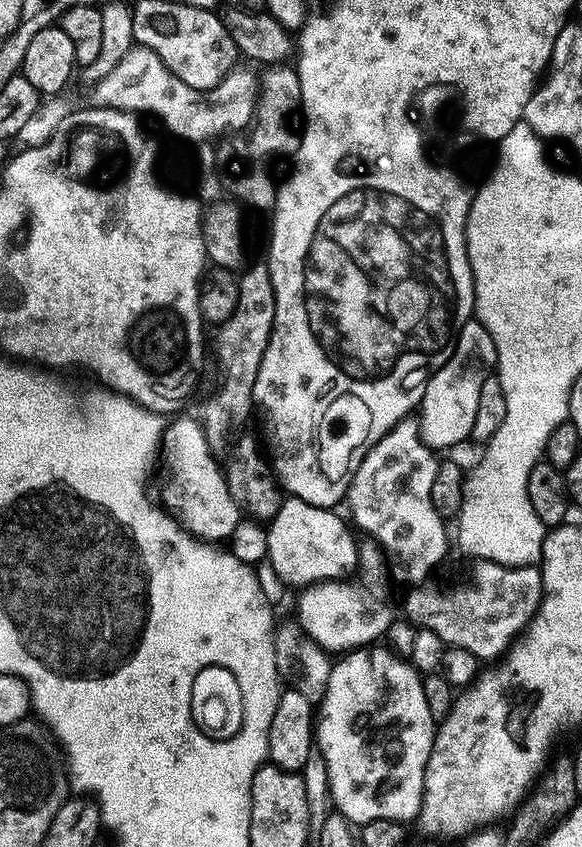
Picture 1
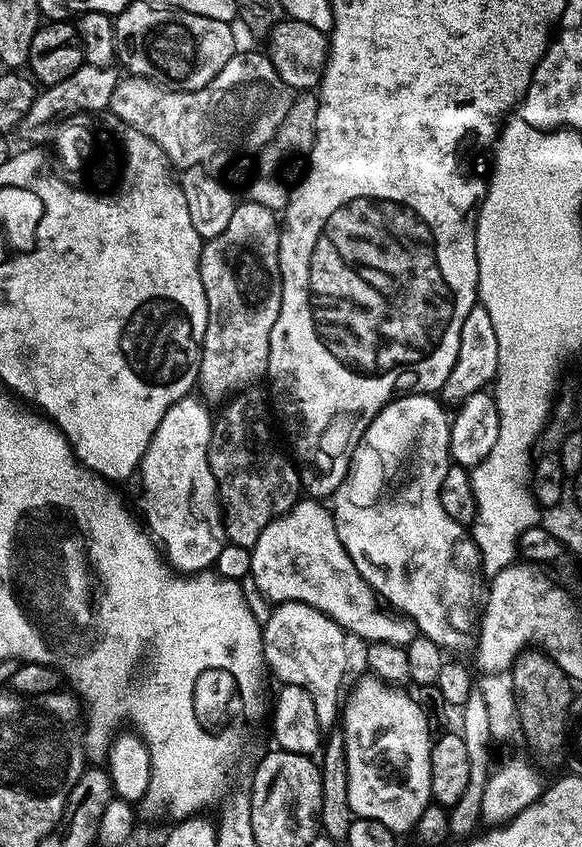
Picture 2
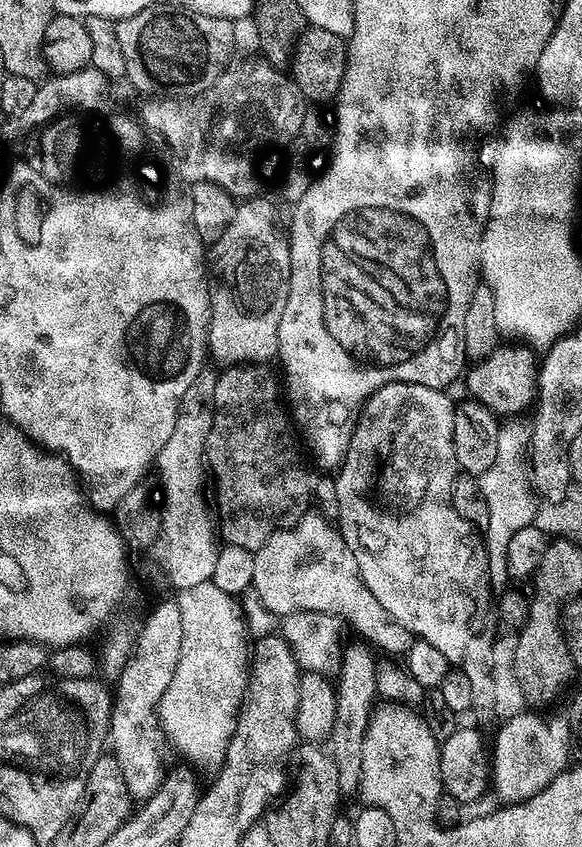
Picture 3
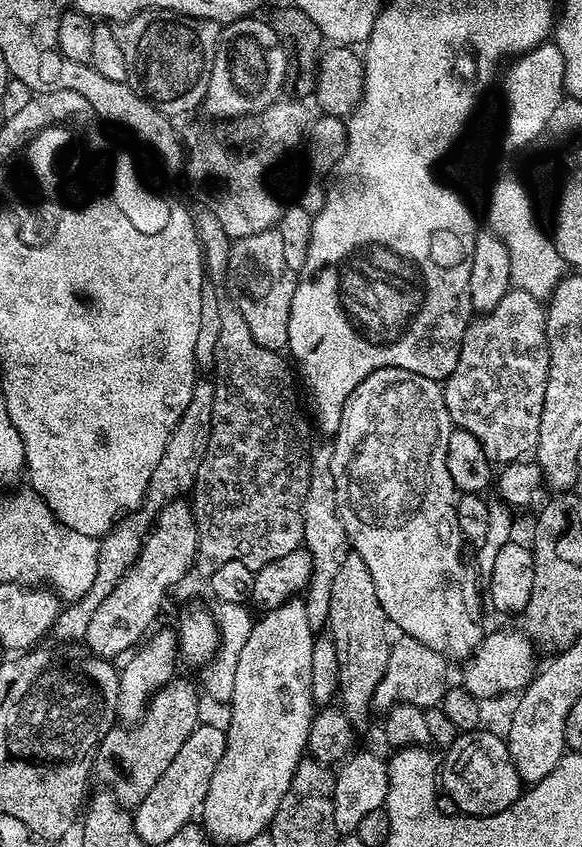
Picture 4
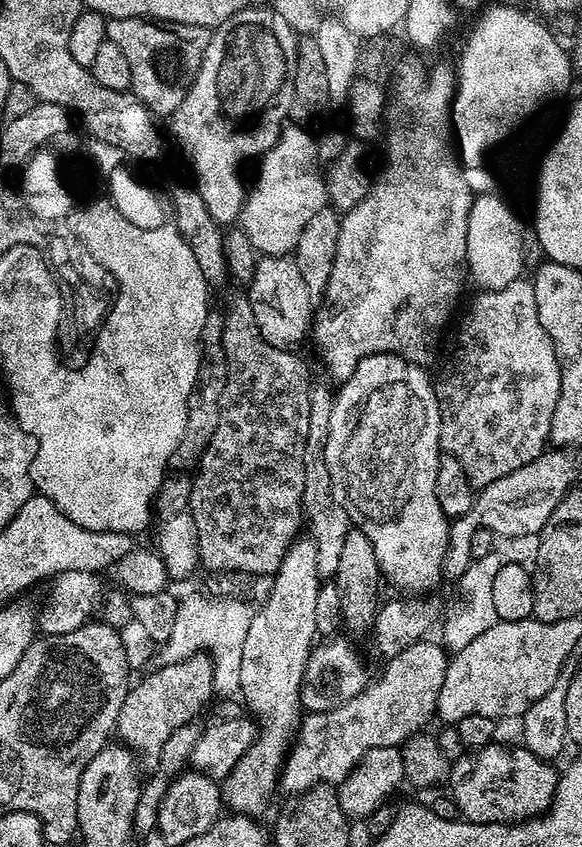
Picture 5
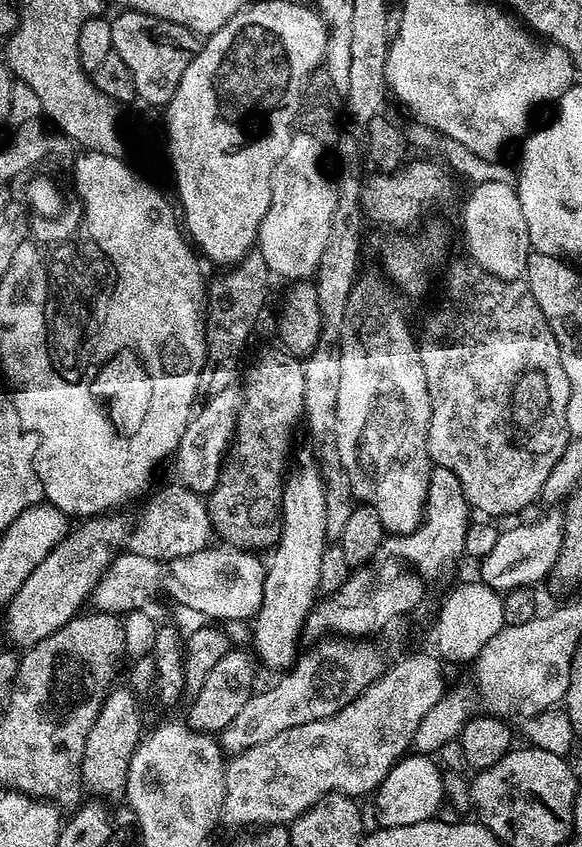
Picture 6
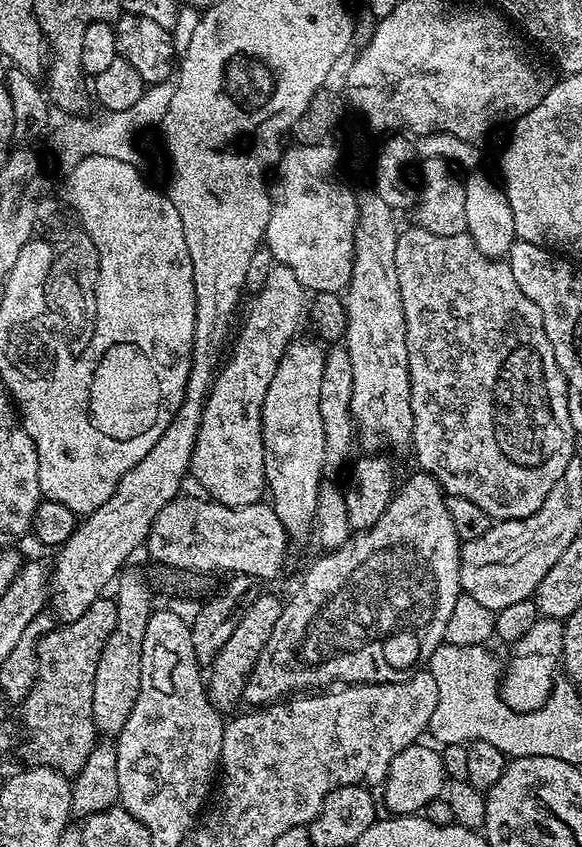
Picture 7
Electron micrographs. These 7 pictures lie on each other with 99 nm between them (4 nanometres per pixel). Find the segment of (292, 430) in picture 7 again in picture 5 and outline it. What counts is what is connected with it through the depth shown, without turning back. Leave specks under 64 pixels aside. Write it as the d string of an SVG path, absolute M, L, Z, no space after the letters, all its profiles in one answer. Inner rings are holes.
M310 538L293 542L288 547L286 558L282 558L279 570L271 577L272 589L268 592L268 601L255 609L250 622L250 631L243 645L239 695L248 703L247 711L254 717L258 731L250 750L242 754L238 766L234 766L234 770L222 781L223 803L228 808L232 807L229 809L233 813L263 817L268 799L278 792L280 773L290 751L290 742L295 741L300 727L306 662L318 636L314 606L318 603L322 581L317 568L316 543Z

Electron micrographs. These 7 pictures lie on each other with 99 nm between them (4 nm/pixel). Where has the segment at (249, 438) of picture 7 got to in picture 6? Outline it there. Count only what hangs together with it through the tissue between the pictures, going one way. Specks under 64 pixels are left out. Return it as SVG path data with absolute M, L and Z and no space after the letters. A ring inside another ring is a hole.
M232 385L222 393L209 397L204 406L195 411L188 421L186 430L172 456L175 479L182 485L193 490L211 491L220 477L220 470L227 457L227 452L235 439L237 412L243 400L243 391Z

